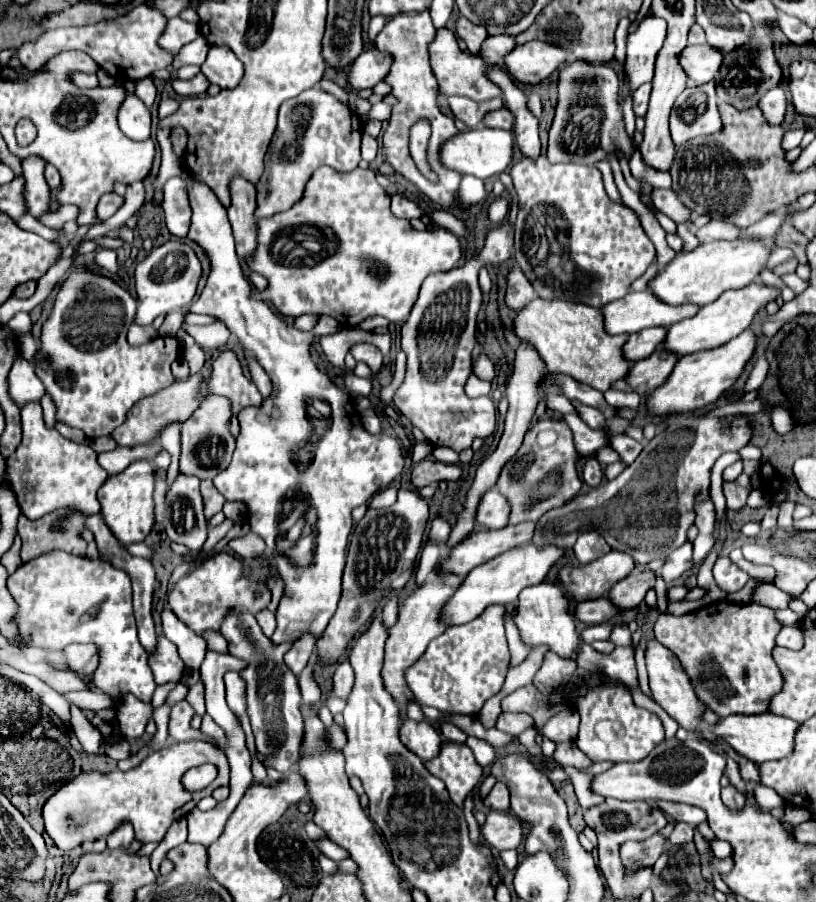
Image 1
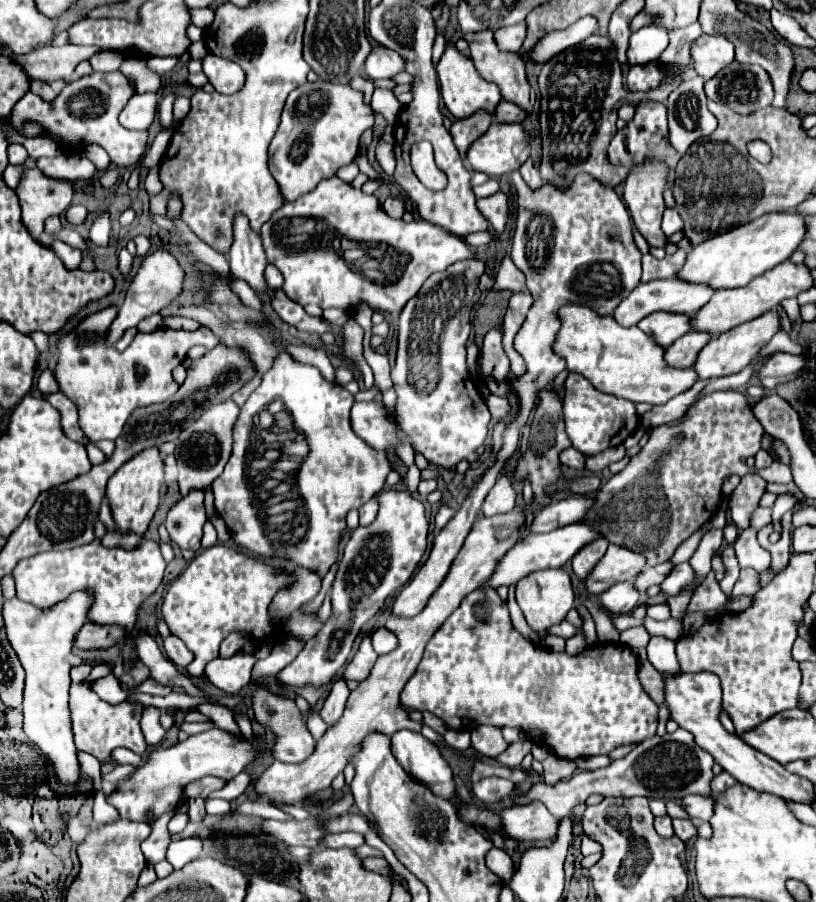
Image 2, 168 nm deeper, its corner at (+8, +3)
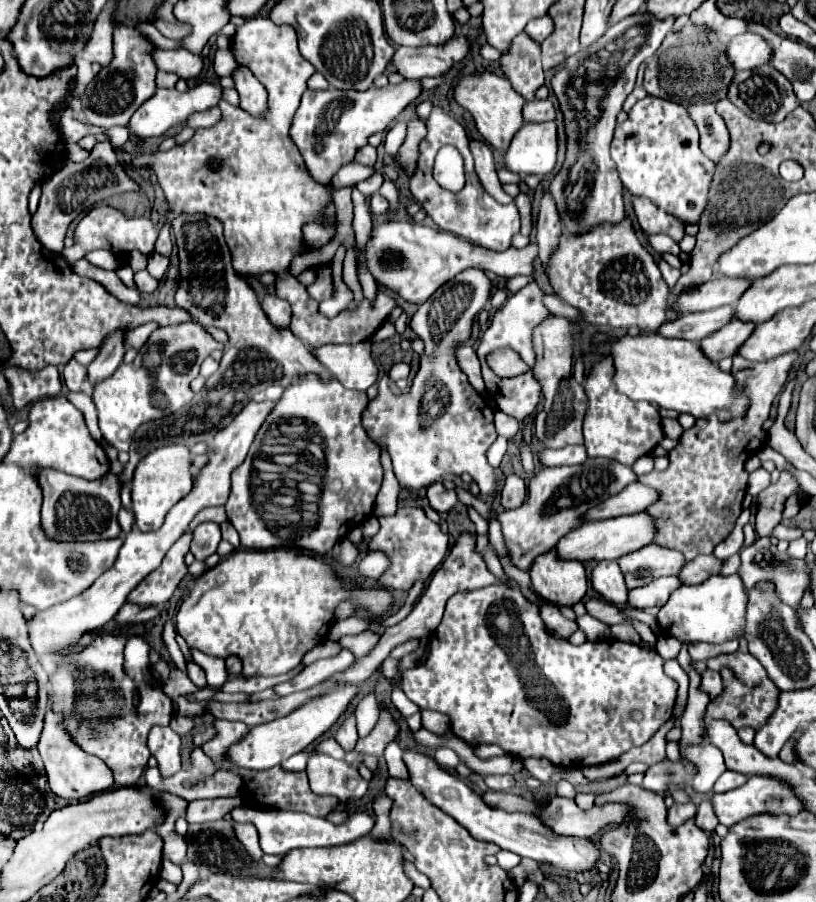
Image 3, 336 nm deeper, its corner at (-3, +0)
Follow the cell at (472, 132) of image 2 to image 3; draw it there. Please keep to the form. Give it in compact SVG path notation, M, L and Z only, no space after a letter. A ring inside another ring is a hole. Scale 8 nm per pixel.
M471 141L471 153L475 157L475 171L479 175L481 185L485 187L485 191L499 203L511 203L513 197L509 197L501 189L501 181L499 181L497 169L495 169L495 155L493 155L491 147L485 141Z

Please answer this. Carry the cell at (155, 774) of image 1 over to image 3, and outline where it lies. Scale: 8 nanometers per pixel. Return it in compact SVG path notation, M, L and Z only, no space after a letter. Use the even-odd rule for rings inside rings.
M347 685L347 687L341 687L337 691L331 691L323 697L317 697L313 701L309 701L307 705L295 709L291 715L287 717L281 717L277 721L271 721L271 723L265 723L265 725L259 725L255 729L249 731L249 735L233 745L229 749L229 757L231 757L231 763L237 765L237 767L245 767L245 769L271 769L275 765L281 765L285 759L289 759L291 755L307 749L309 745L313 745L323 733L327 733L347 711L347 705L353 701L353 697L359 693L359 687L355 685Z

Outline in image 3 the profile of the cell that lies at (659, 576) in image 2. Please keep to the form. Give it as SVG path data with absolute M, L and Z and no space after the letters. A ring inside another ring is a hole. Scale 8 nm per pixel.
M699 555L699 559L693 559L683 567L679 577L687 585L699 585L707 581L711 575L717 575L721 567L723 567L723 561L717 559L715 555Z

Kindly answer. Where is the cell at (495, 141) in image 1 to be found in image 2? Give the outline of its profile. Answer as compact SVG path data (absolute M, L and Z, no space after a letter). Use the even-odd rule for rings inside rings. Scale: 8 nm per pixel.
M490 124L488 132L480 140L472 142L468 148L468 166L472 170L484 172L490 178L498 178L520 164L530 154L530 136L524 132L522 124Z

